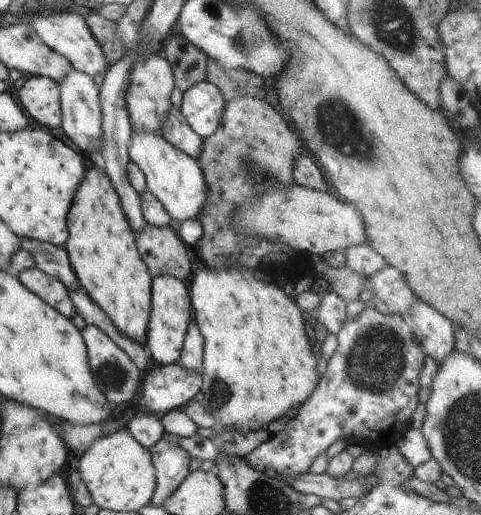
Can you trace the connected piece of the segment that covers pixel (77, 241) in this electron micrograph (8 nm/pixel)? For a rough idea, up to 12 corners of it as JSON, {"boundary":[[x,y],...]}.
{"boundary":[[87,165],[64,245],[81,288],[143,343],[152,278],[111,179]]}

